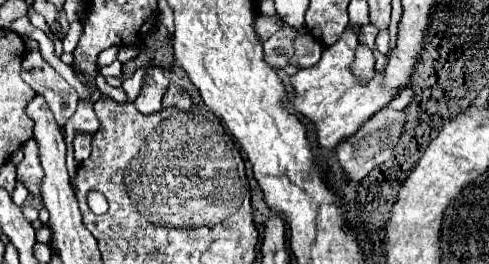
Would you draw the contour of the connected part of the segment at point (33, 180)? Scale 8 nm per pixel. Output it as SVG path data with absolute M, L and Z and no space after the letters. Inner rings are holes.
M35 139L25 143L25 157L19 163L17 169L17 181L21 181L31 195L39 195L39 187L41 187L41 179L43 179L43 167L39 165L39 157L37 157L37 145Z

